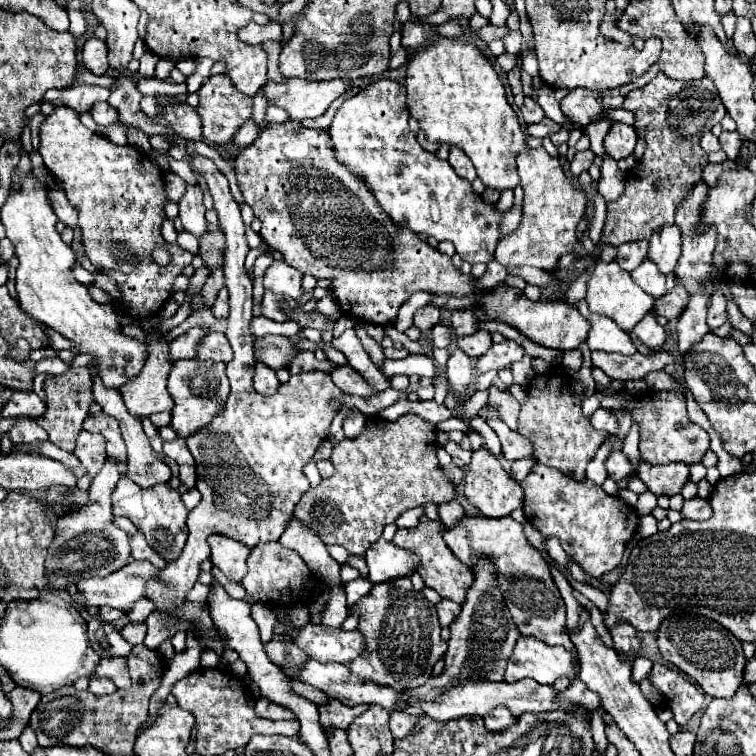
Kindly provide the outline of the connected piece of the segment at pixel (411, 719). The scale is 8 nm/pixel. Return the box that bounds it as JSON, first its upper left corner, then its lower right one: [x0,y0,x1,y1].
[391,712,417,738]

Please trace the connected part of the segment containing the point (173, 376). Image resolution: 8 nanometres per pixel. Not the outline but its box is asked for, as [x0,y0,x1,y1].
[167,360,229,438]

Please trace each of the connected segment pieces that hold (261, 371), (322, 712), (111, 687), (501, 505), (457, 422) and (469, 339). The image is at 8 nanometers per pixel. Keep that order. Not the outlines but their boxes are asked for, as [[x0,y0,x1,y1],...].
[[255,362,281,396],[317,698,367,734],[89,678,117,696],[463,448,523,518],[436,417,469,434],[457,330,491,358]]

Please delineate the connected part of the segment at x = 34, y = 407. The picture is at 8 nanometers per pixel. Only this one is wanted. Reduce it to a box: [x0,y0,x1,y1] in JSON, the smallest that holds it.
[3,392,45,418]

